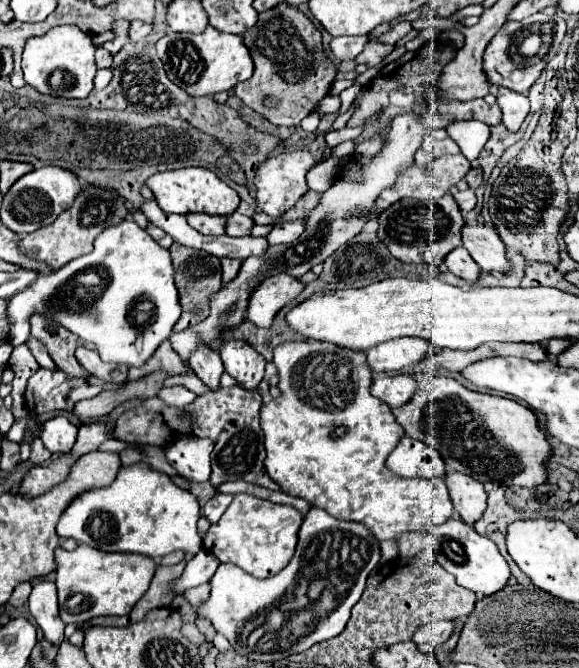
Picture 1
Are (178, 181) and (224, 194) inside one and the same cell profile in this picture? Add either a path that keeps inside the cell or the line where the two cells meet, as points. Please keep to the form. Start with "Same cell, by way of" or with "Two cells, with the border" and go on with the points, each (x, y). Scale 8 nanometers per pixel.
Same cell, by way of (201, 187)

